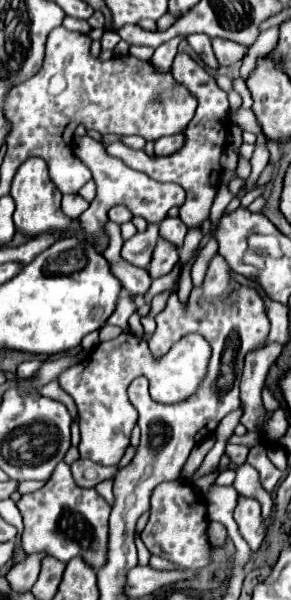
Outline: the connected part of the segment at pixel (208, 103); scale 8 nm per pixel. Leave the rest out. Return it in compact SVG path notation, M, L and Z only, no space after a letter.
M178 53L172 65L172 75L176 75L176 79L180 79L180 83L184 83L188 87L188 91L192 91L198 97L198 109L194 119L188 123L188 131L186 131L186 147L182 147L178 151L178 155L170 155L170 157L156 157L150 159L144 150L128 149L121 142L110 143L106 149L112 157L120 157L130 169L134 171L142 171L148 177L152 177L154 181L168 181L168 183L178 183L184 191L186 191L186 205L180 207L180 219L188 225L200 225L208 215L210 215L210 207L214 201L214 195L218 191L220 185L220 177L222 177L222 167L220 167L220 155L226 147L226 117L228 117L228 93L222 91L216 81L204 71L204 67L200 67L188 53Z

